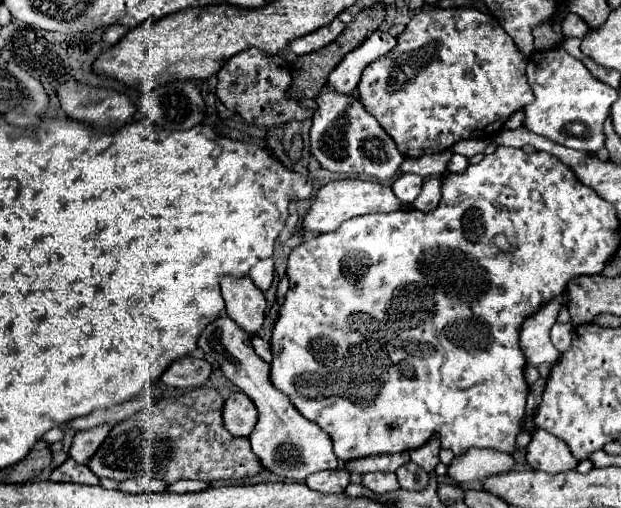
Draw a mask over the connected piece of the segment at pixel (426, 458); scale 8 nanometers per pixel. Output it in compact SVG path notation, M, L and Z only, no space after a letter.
M434 438L434 440L430 440L428 444L420 446L418 450L412 450L412 452L410 452L410 458L412 458L412 462L416 462L422 470L434 472L436 464L440 462L440 460L438 460L438 452L440 452L440 444L438 444L438 440Z

